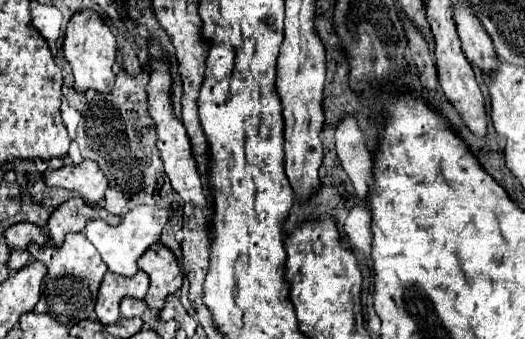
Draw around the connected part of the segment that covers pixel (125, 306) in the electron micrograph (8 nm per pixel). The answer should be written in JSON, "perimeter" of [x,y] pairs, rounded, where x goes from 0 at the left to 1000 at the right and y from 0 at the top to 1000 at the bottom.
{"perimeter":[[[236,876],[229,894],[229,923],[232,935],[267,935],[278,953],[290,947],[290,923],[282,912],[282,900],[267,882],[251,882],[251,876]]]}

